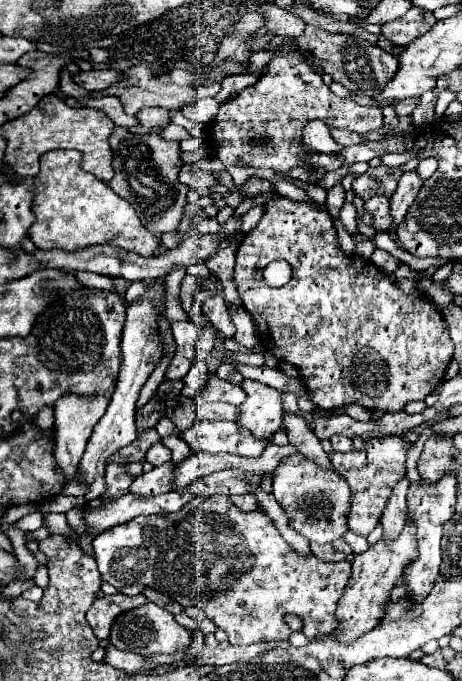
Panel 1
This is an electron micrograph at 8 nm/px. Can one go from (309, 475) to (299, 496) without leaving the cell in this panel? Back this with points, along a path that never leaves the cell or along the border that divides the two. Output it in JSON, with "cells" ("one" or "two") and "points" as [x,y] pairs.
{"cells":"one","points":[[304,486]]}

